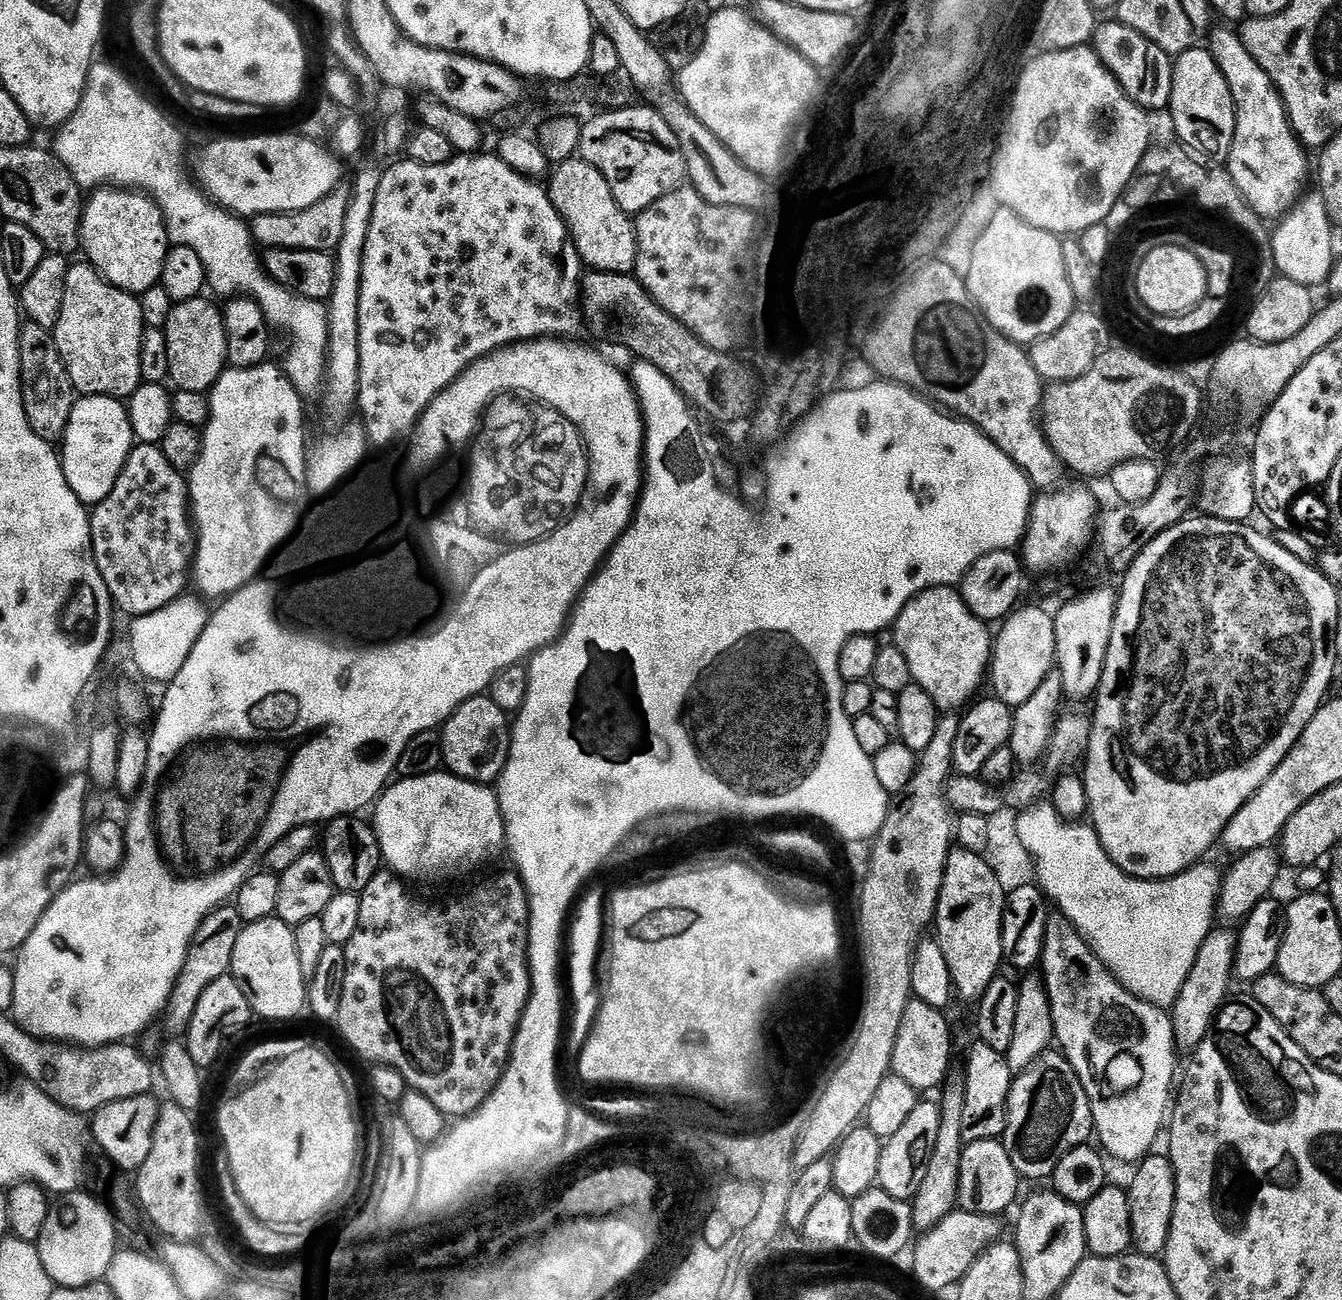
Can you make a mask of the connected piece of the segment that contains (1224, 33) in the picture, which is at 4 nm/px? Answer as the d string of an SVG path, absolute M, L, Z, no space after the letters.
M1217 27L1207 37L1206 47L1214 62L1218 62L1234 98L1236 129L1226 167L1248 205L1259 216L1280 218L1291 212L1301 199L1300 191L1308 176L1309 153L1292 128L1284 99L1270 74L1266 74L1266 70L1254 62L1250 50L1246 50L1240 40L1239 31L1232 29L1231 32L1228 29L1231 27L1220 27L1224 28Z

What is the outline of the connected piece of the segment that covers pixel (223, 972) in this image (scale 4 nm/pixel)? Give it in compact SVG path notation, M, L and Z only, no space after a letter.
M221 906L215 908L202 922L202 926L194 934L192 945L188 947L186 962L182 966L182 974L174 986L174 990L168 999L168 1005L164 1007L162 1021L168 1032L187 1033L194 1017L194 1010L198 1007L198 1000L206 993L206 988L218 978L229 975L232 970L234 958L234 945L238 943L238 934L242 934L245 921L240 917L240 909L235 906Z

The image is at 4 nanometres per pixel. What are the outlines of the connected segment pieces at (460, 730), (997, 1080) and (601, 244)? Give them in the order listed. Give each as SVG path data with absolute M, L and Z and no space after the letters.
M487 695L475 696L448 719L443 725L444 763L447 771L463 780L472 780L475 784L491 785L500 779L510 746L512 745L512 729L509 713L500 709Z
M976 1042L968 1052L968 1065L962 1068L966 1086L966 1111L962 1114L962 1138L965 1144L1000 1140L1008 1125L1008 1095L1014 1073L1008 1057L991 1046Z
M579 158L568 159L551 173L546 187L550 202L564 219L572 245L585 269L614 274L628 274L635 269L636 226L633 217L614 202L610 182L606 182L594 166Z

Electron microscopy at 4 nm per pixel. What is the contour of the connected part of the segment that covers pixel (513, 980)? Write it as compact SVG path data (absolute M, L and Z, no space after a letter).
M381 870L374 878L370 878L370 886L366 886L366 890L359 893L358 930L354 930L354 938L350 938L350 942L343 945L348 965L341 1009L338 1010L334 1024L335 1027L340 1027L345 1042L354 1051L360 1052L362 1059L373 1060L373 1065L384 1065L400 1072L409 1089L430 1098L430 1102L434 1102L434 1106L438 1106L438 1110L442 1110L445 1117L471 1116L492 1097L492 1093L500 1085L512 1059L512 1043L516 1040L516 1031L520 1028L520 1020L532 996L532 971L528 967L528 924L531 921L528 891L520 876L512 870L478 885L473 892L468 892L457 900L446 901L445 904L440 900L431 904L430 901L415 896L407 886L409 887L395 872Z

